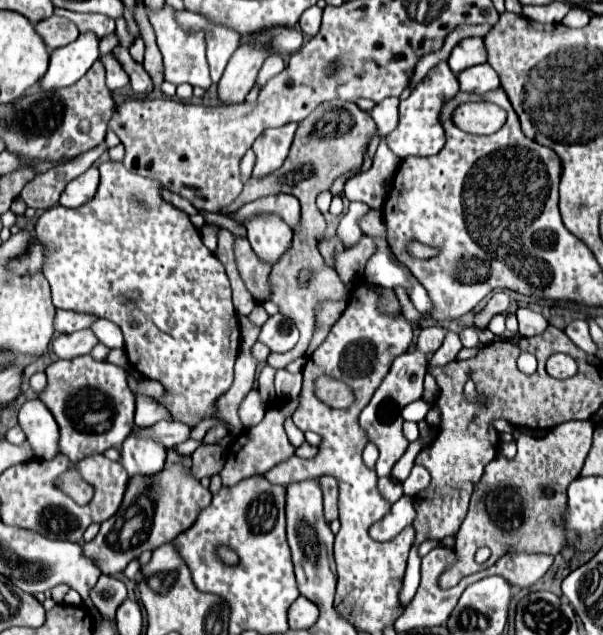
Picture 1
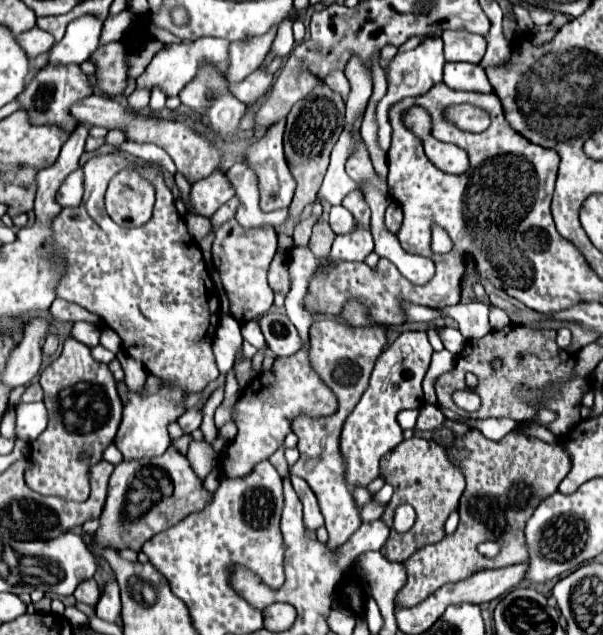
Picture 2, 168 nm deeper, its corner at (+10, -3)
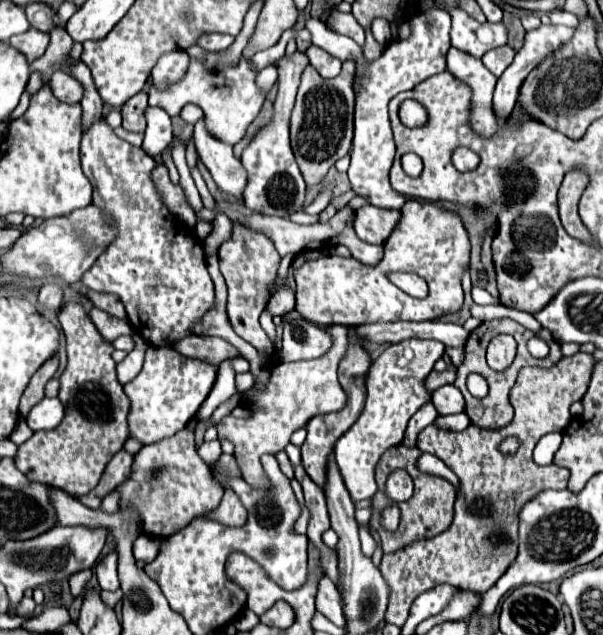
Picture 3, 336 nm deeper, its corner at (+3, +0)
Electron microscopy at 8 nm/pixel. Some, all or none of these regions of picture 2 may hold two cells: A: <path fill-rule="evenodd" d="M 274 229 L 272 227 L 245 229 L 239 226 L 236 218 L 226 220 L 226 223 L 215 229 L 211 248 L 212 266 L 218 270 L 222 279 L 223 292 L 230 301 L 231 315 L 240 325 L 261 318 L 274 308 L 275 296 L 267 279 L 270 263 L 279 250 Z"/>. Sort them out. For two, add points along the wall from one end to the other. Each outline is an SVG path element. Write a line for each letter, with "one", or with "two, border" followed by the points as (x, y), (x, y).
A: one

